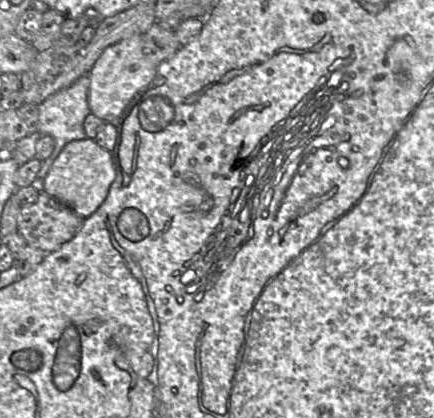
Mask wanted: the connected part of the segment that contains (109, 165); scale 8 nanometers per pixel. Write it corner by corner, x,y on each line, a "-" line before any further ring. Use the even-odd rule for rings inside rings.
94,139
73,140
64,146
49,168
43,191
87,218
103,203
115,177
111,152
101,148

